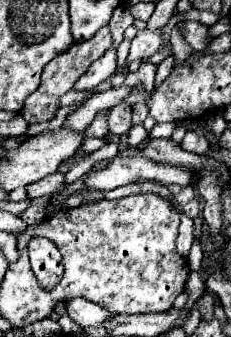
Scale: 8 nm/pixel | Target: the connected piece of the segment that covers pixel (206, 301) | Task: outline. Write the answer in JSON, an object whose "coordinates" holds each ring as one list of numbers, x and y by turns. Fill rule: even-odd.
{"coordinates":[[207,292,203,298,199,298,197,308,199,308,199,312,201,312,201,318,203,318,203,320,213,318,213,292]]}

